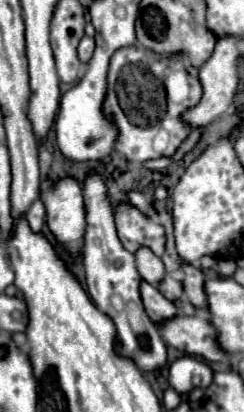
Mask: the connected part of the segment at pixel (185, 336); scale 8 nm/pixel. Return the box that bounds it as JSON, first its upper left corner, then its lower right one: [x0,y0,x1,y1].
[156,311,228,361]

